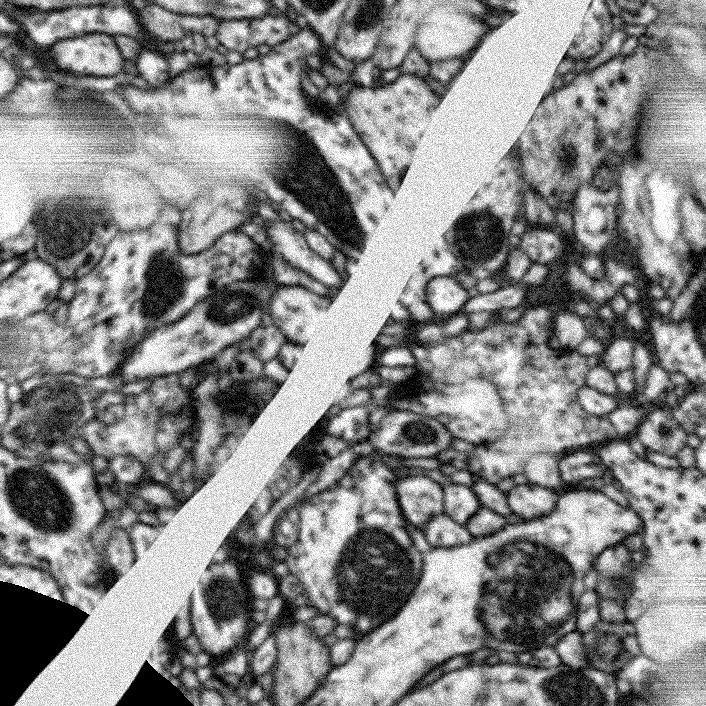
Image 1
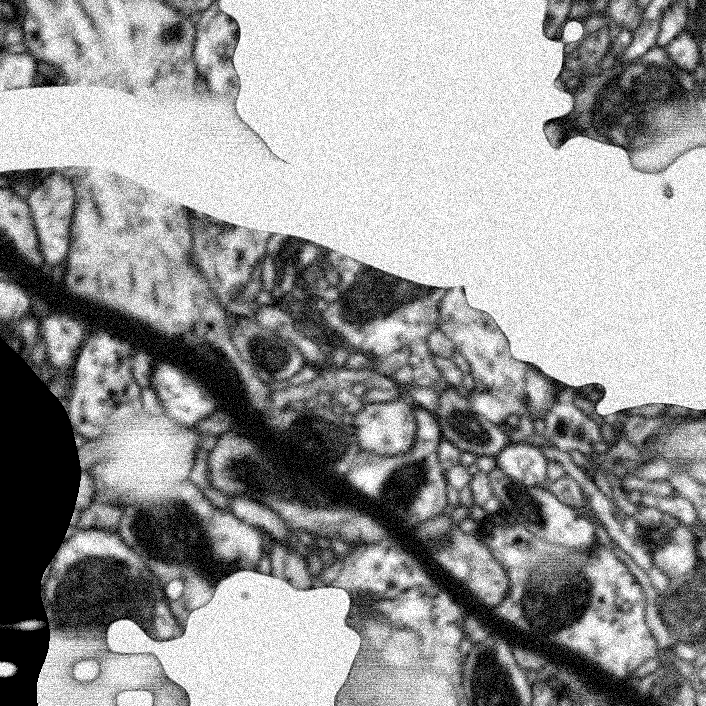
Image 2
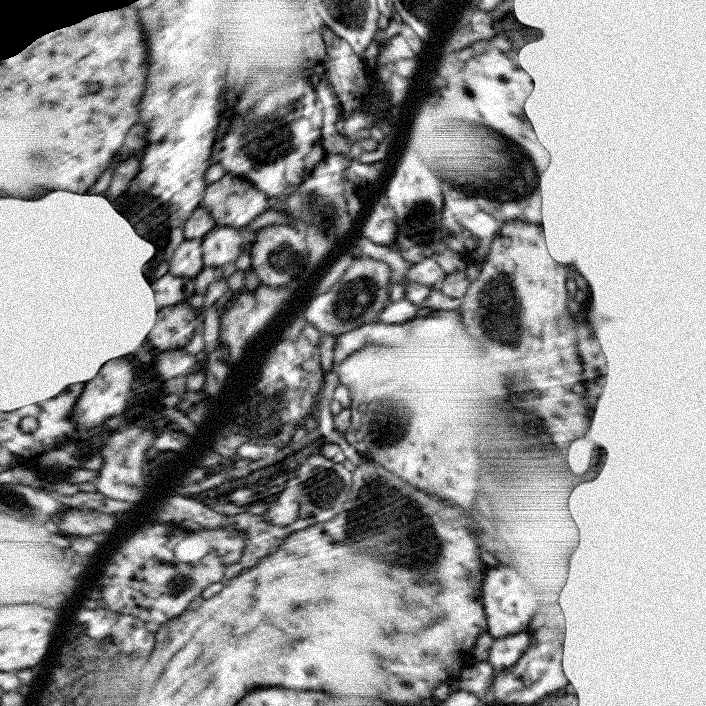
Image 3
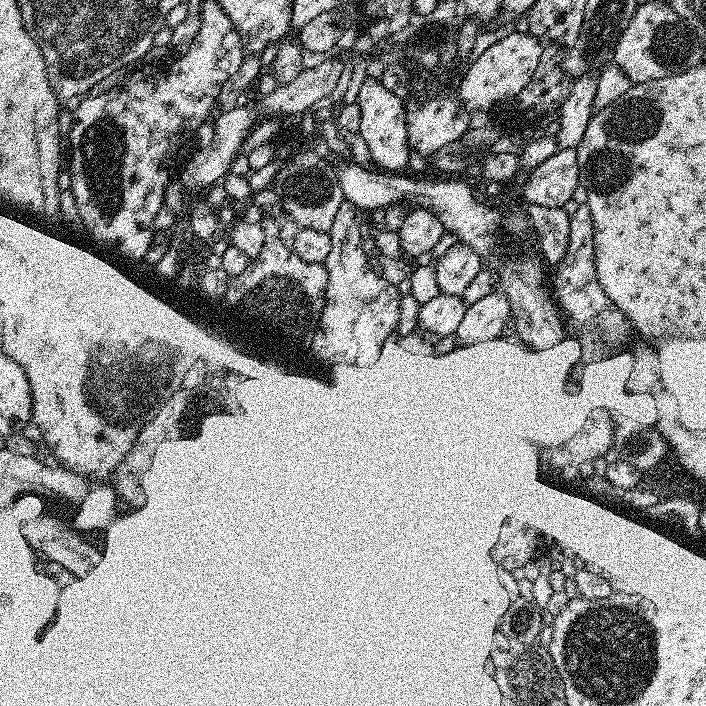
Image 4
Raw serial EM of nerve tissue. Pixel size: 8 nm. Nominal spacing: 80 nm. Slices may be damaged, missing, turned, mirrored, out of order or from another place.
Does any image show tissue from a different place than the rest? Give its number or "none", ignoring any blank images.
none

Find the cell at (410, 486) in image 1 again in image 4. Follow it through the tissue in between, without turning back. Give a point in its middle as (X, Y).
(483, 321)

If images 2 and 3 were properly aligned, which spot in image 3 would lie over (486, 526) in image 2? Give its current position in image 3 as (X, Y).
(470, 257)

